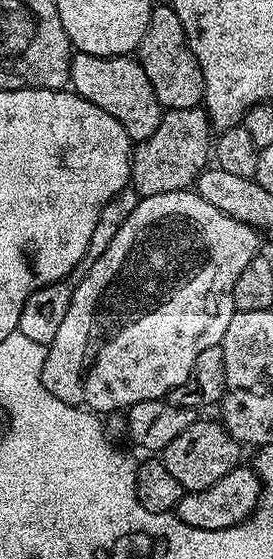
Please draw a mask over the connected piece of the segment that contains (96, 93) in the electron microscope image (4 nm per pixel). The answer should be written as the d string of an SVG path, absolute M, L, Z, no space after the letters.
M76 53L71 60L69 86L80 98L89 100L89 104L105 108L105 112L109 112L109 116L121 123L125 132L136 143L143 142L149 136L153 136L153 132L157 132L157 124L165 113L149 84L149 76L145 76L143 67L131 56L106 58Z

